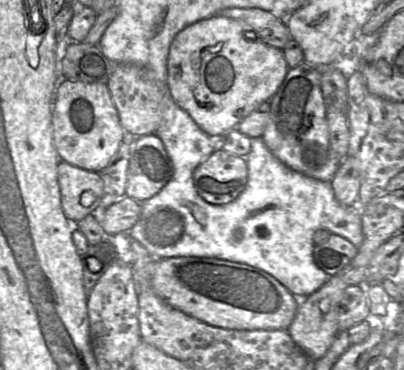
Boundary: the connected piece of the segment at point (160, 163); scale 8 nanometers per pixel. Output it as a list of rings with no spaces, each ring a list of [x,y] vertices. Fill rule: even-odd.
[[[156,133],[133,138],[126,196],[139,202],[148,200],[160,192],[172,174],[171,160]]]

